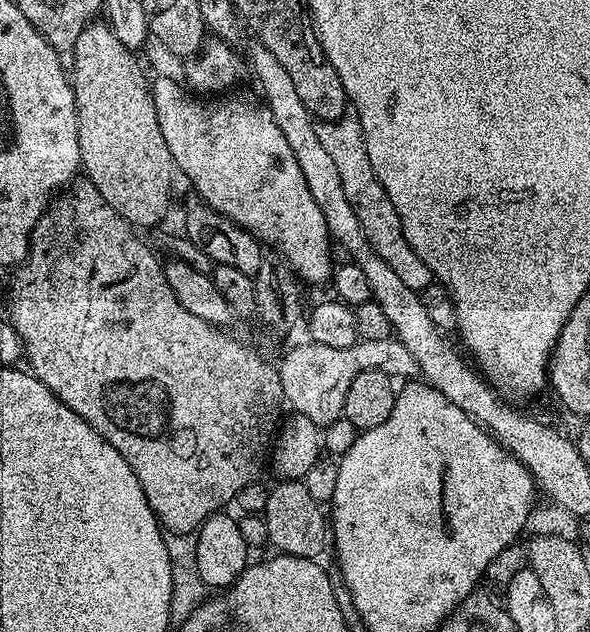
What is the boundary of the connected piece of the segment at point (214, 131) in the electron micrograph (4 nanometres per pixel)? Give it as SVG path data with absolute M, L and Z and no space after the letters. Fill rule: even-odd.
M169 75L157 78L154 76L151 92L155 115L159 119L159 131L163 139L167 139L167 147L180 176L182 173L193 184L194 191L198 193L194 194L204 204L210 205L229 221L234 221L240 229L246 229L262 246L276 251L297 277L301 276L309 285L328 286L335 268L335 261L329 258L329 228L323 219L323 211L319 211L319 203L315 203L307 187L307 179L303 179L303 171L299 171L299 163L283 131L279 131L279 123L275 123L269 108L261 105L257 107L253 99L245 104L229 101L229 105L197 105L197 101L189 101L189 97L181 97L181 93L173 89L173 80Z

